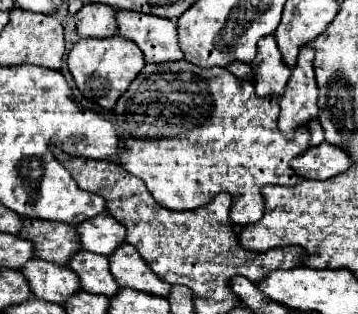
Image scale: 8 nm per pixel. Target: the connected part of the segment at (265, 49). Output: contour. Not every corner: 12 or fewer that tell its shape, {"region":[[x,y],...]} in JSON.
{"region":[[274,35],[258,43],[252,61],[258,97],[282,97],[292,69]]}

